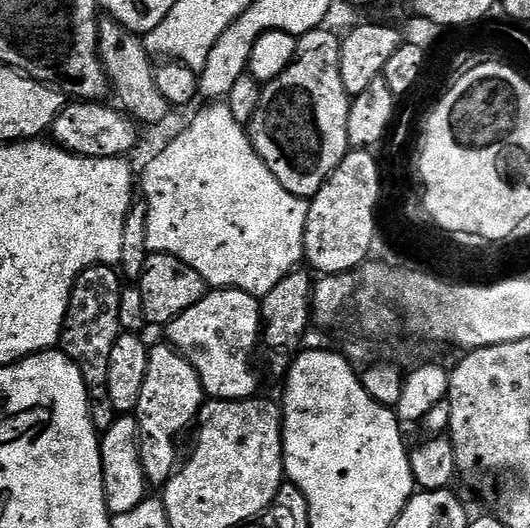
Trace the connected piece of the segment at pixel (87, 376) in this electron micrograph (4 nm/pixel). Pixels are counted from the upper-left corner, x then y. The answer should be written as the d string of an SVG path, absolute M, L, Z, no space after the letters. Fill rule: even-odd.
M89 266L74 281L68 300L68 312L64 316L60 349L80 368L86 390L90 394L90 419L95 430L112 428L116 412L108 396L108 359L112 356L112 344L123 333L120 324L120 296L124 289L123 279L113 266Z

